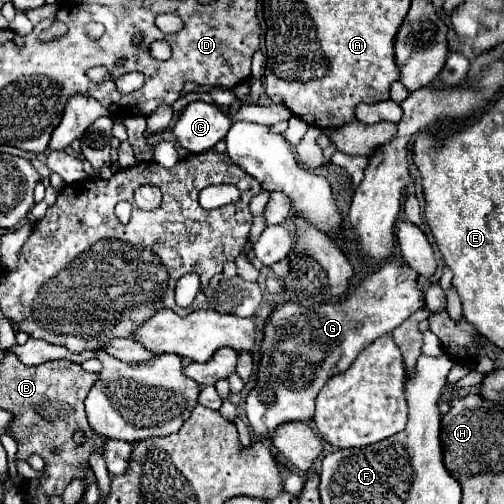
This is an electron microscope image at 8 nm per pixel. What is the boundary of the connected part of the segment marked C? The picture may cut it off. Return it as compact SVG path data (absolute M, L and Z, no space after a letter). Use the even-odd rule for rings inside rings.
M193 101L181 113L173 133L187 151L203 153L225 139L231 125L233 111L223 113L215 103Z

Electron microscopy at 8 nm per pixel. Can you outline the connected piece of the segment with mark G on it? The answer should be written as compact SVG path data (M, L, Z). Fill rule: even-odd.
M389 261L377 273L369 275L343 305L319 303L319 305L303 307L297 303L285 303L277 311L273 311L271 319L265 325L259 379L257 379L255 389L247 397L247 419L251 421L253 435L259 441L269 441L273 439L275 431L283 423L311 421L315 413L315 397L319 395L323 385L333 375L343 373L369 343L373 343L377 337L385 333L391 333L419 307L423 307L423 295L417 285L417 273L413 273L413 269L409 269L407 265Z

